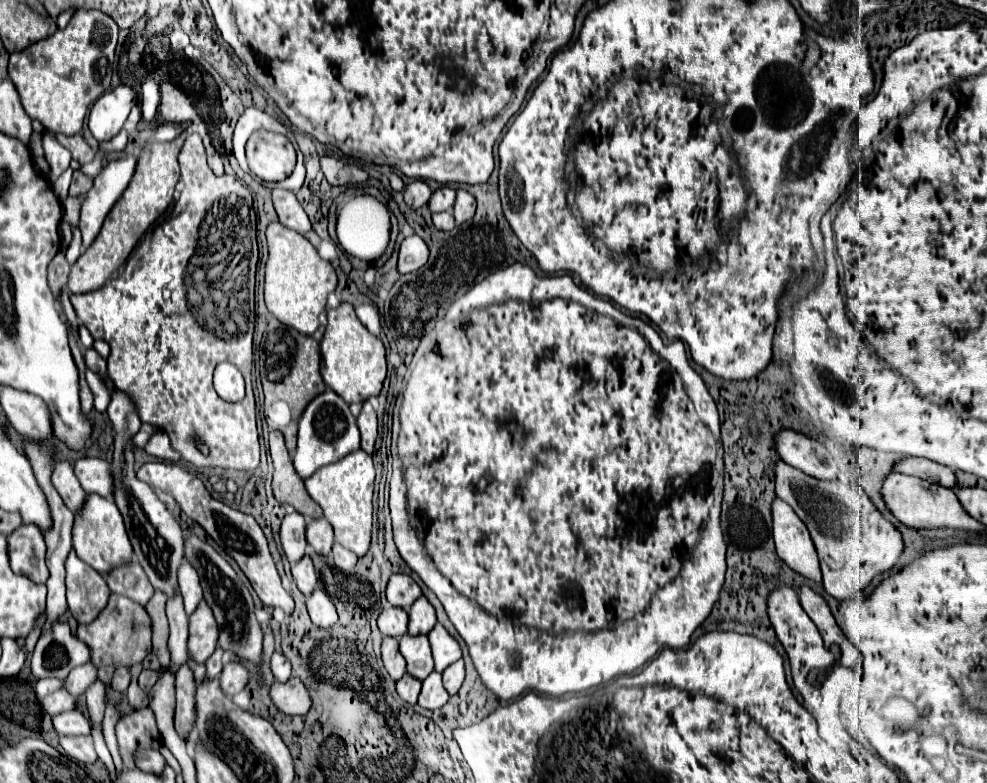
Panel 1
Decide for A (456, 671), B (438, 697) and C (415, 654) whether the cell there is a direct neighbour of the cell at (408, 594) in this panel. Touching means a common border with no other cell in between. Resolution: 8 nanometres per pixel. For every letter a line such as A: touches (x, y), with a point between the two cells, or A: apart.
A: apart
B: apart
C: apart

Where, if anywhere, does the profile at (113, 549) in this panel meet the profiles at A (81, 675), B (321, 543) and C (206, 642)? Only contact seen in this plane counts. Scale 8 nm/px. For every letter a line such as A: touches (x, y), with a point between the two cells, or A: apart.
A: apart
B: apart
C: apart

